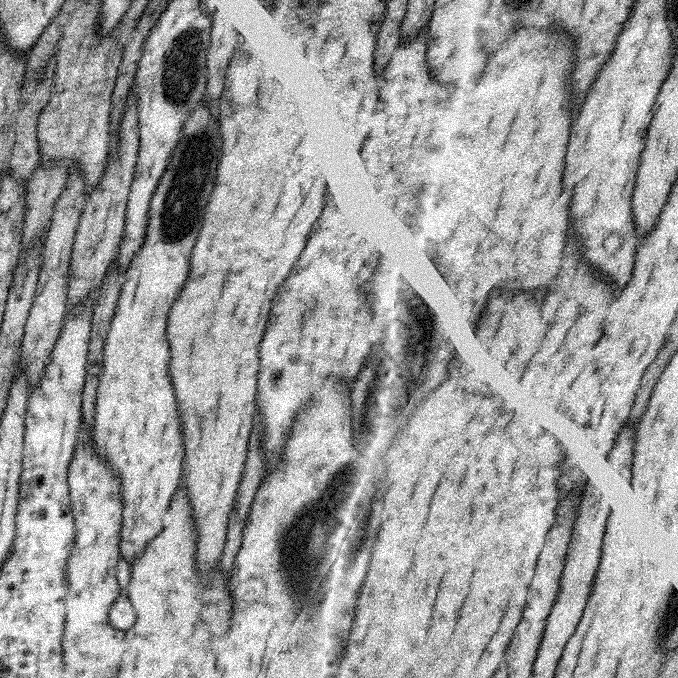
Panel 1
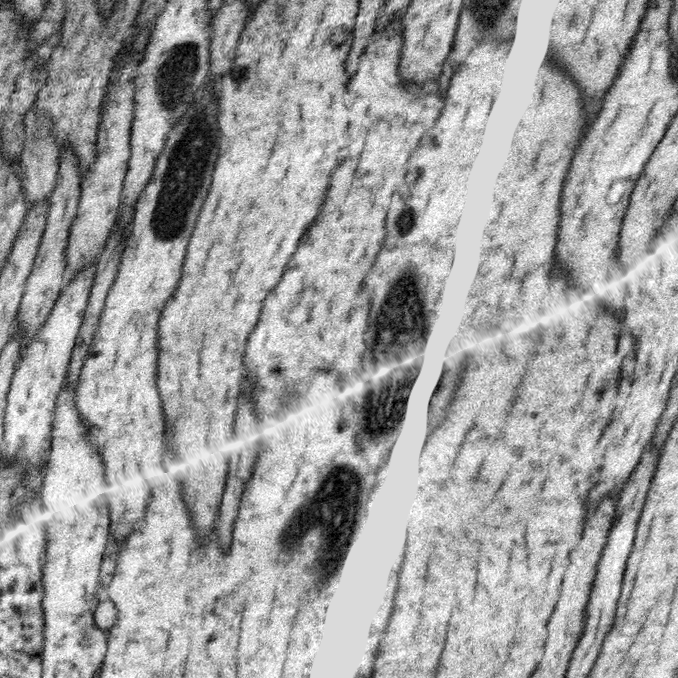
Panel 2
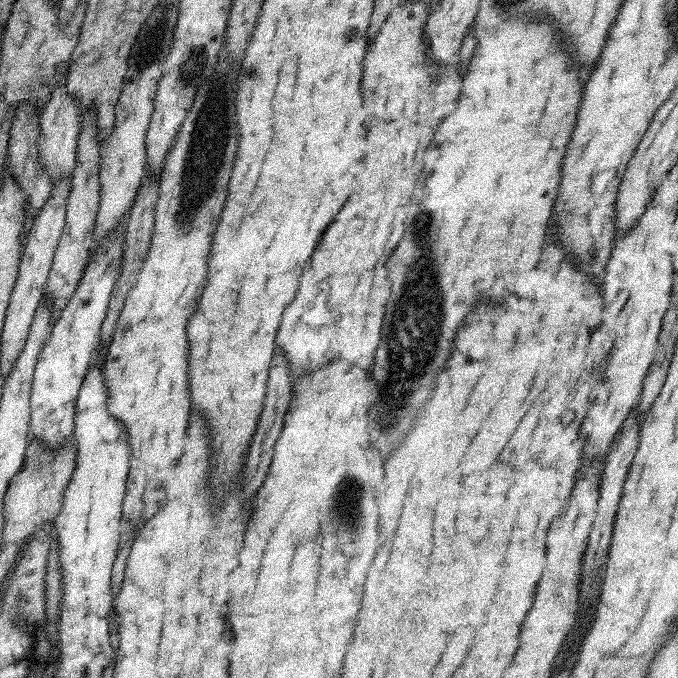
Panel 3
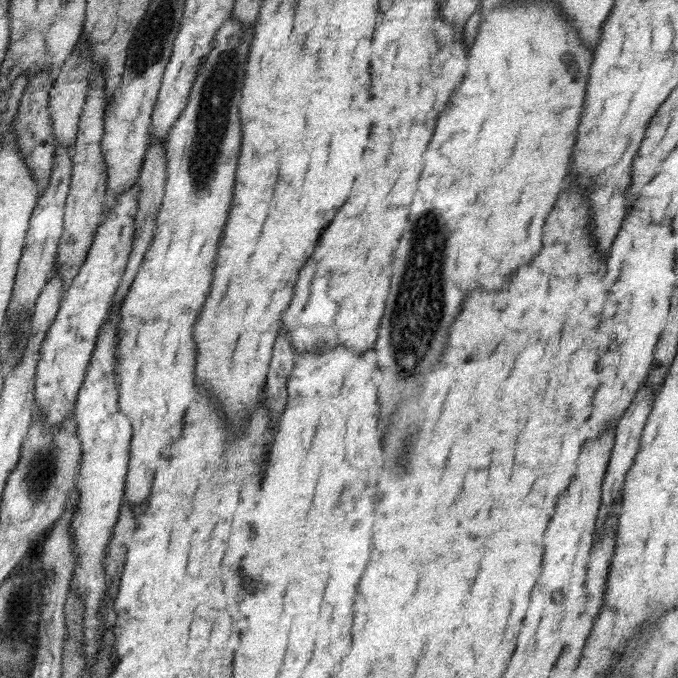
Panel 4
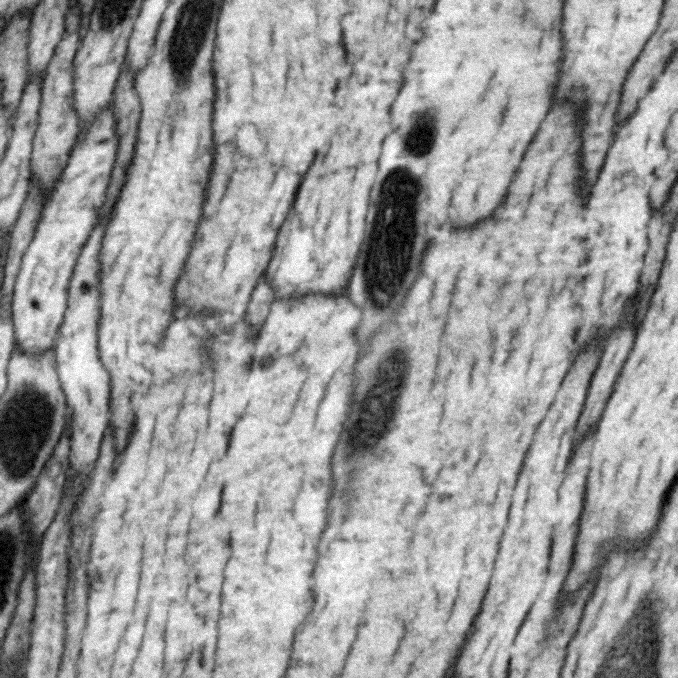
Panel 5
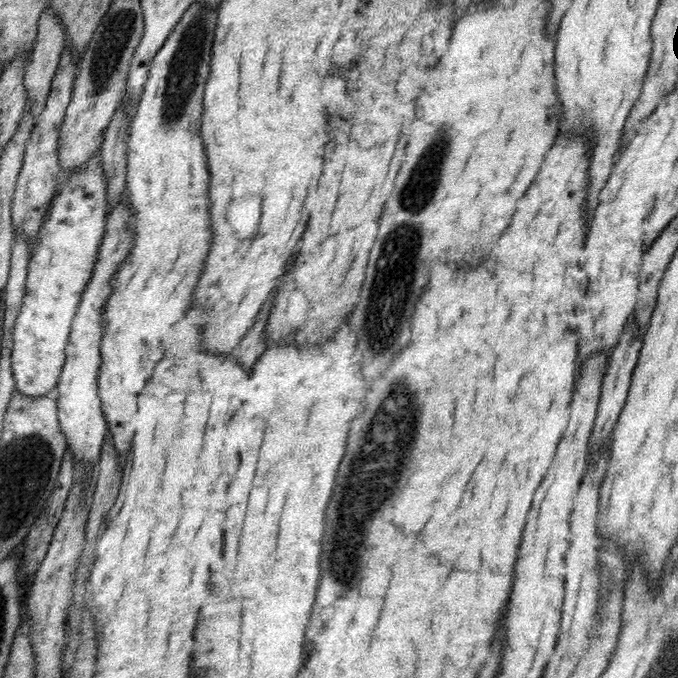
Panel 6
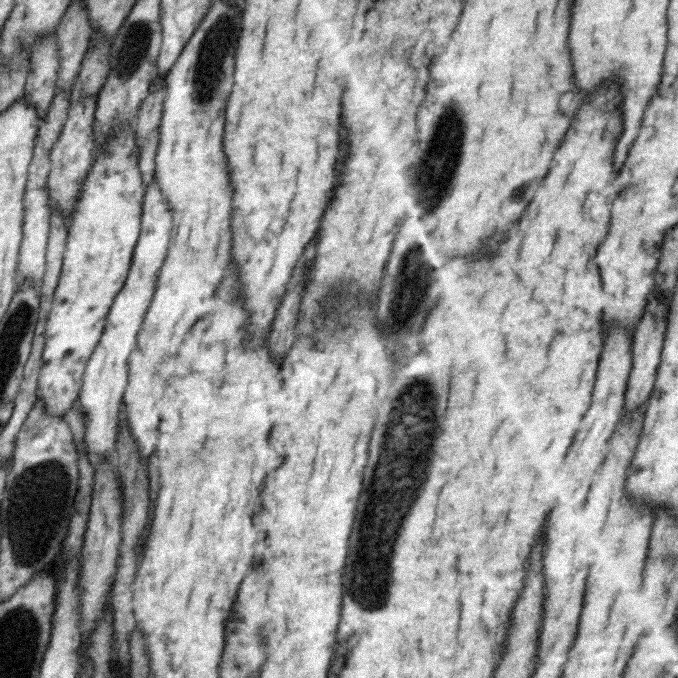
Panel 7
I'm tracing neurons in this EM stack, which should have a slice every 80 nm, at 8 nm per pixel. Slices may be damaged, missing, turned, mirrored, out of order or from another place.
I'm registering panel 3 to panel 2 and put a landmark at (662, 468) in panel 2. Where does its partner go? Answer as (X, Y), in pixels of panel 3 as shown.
(635, 463)

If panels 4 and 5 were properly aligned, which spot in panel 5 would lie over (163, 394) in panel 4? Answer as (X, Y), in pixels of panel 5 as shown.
(136, 353)

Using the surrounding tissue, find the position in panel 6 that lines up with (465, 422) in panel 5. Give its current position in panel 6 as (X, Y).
(466, 487)

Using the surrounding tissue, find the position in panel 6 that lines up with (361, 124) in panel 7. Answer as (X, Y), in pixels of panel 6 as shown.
(347, 112)

